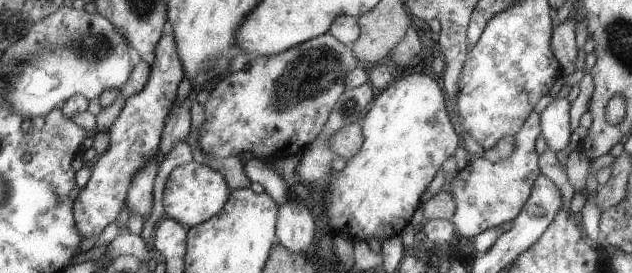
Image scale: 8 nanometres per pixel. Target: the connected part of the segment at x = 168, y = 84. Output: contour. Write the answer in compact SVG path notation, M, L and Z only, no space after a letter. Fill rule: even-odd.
M167 24L155 46L156 59L150 65L146 86L126 99L123 109L109 127L108 149L98 155L90 167L90 178L83 184L79 199L75 203L76 228L82 238L99 237L107 225L111 225L121 213L128 189L141 168L145 168L158 152L165 120L175 105L177 87L185 77L173 30Z

